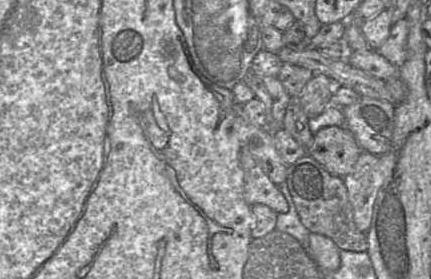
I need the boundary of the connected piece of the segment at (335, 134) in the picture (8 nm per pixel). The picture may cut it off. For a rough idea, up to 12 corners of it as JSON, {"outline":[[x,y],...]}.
{"outline":[[345,126],[313,136],[308,154],[344,179],[363,151]]}

